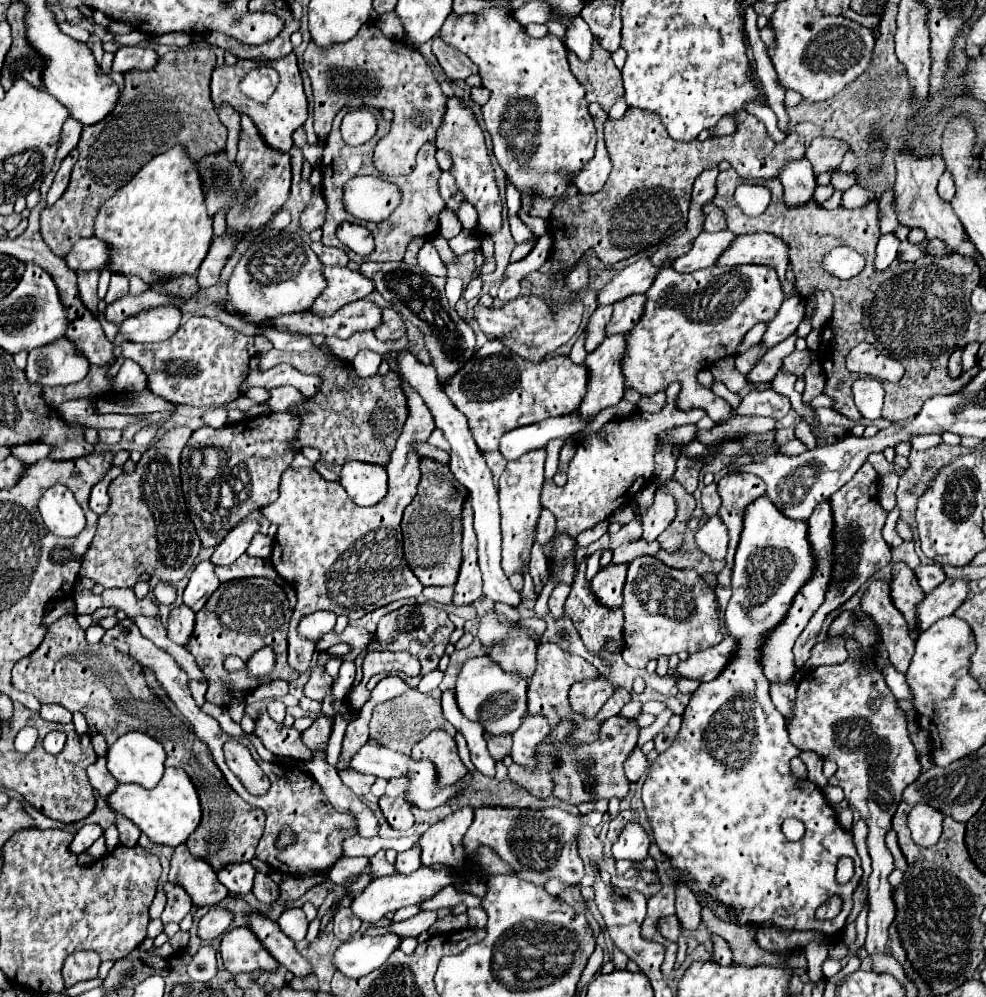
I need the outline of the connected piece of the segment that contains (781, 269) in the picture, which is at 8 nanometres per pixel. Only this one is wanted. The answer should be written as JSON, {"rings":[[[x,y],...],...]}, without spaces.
{"rings":[[[750,233],[750,235],[736,235],[736,239],[728,245],[728,251],[720,255],[716,265],[770,265],[776,269],[782,291],[786,297],[792,293],[792,283],[786,281],[786,267],[788,267],[788,245],[782,239],[776,239],[768,233]]]}

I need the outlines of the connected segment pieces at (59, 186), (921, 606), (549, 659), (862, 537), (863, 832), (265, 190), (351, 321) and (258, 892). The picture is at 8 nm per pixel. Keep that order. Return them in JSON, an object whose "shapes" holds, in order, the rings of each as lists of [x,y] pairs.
{"shapes":[[[[74,149],[74,151],[62,161],[60,171],[56,173],[56,179],[54,179],[54,183],[52,183],[52,189],[48,191],[48,205],[54,205],[54,203],[64,195],[64,191],[66,191],[66,187],[68,187],[68,181],[70,181],[70,171],[72,171],[72,167],[74,167],[76,161],[78,161],[78,151]]],[[[962,579],[944,581],[940,587],[924,595],[924,599],[916,605],[916,629],[926,631],[932,623],[942,617],[954,615],[954,611],[964,603],[968,595],[968,583]]],[[[542,643],[542,645],[538,647],[538,655],[536,655],[536,657],[538,657],[538,667],[536,667],[536,673],[532,675],[532,679],[528,681],[528,711],[530,711],[530,713],[542,713],[544,717],[548,717],[548,721],[550,721],[552,727],[554,727],[560,719],[570,717],[570,719],[576,723],[576,731],[574,731],[572,737],[570,737],[570,741],[572,741],[574,745],[596,741],[600,725],[602,725],[608,717],[618,715],[620,709],[630,701],[630,693],[628,693],[628,691],[616,689],[616,693],[606,701],[606,705],[596,713],[596,717],[592,717],[592,719],[582,719],[582,715],[578,715],[576,711],[572,710],[570,701],[568,701],[568,691],[570,691],[574,681],[598,677],[598,669],[596,669],[592,663],[588,663],[586,659],[562,651],[556,643]]],[[[864,463],[860,471],[848,481],[832,499],[832,517],[834,517],[834,529],[832,529],[832,539],[834,539],[834,563],[832,563],[832,583],[828,585],[824,603],[820,609],[812,615],[808,621],[806,629],[794,643],[794,663],[796,667],[804,667],[804,663],[810,657],[810,649],[816,645],[818,633],[822,629],[822,623],[826,615],[840,605],[844,605],[856,591],[864,587],[864,583],[882,567],[890,563],[890,547],[882,539],[882,527],[886,521],[886,511],[878,503],[878,475],[870,463]]],[[[860,819],[852,825],[852,835],[854,835],[854,843],[856,843],[856,849],[858,849],[858,855],[862,859],[862,869],[864,869],[864,875],[862,875],[862,883],[866,885],[868,881],[868,875],[872,871],[870,867],[870,855],[868,855],[868,847],[866,847],[866,835],[868,835],[868,827],[866,823]]],[[[242,115],[242,133],[240,133],[236,161],[240,163],[240,169],[242,169],[242,175],[244,175],[244,185],[248,185],[248,189],[256,187],[256,197],[248,199],[248,205],[244,209],[242,207],[234,207],[226,215],[226,221],[228,221],[226,233],[228,235],[242,235],[242,237],[246,237],[246,235],[254,233],[256,229],[264,227],[272,219],[272,215],[288,199],[288,195],[290,195],[290,179],[292,179],[292,173],[290,173],[290,155],[270,149],[262,141],[262,137],[256,131],[252,119]]],[[[360,299],[344,305],[332,317],[316,317],[312,313],[302,311],[296,315],[278,317],[270,323],[274,327],[284,325],[294,331],[304,331],[310,335],[324,335],[324,337],[334,335],[340,339],[348,339],[358,331],[374,331],[376,327],[380,327],[380,321],[382,321],[382,309],[368,299]]],[[[256,873],[256,883],[252,887],[254,897],[264,903],[264,905],[272,905],[278,899],[278,885],[264,873]]]]}

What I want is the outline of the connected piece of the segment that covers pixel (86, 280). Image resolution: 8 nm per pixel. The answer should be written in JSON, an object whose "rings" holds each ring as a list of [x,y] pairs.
{"rings":[[[82,271],[78,273],[78,291],[84,307],[92,311],[92,315],[98,317],[98,297],[96,297],[96,285],[98,285],[98,271]]]}

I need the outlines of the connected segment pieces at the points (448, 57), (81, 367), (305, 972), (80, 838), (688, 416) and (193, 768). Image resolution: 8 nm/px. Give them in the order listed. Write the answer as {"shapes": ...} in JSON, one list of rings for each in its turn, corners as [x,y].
{"shapes":[[[[440,37],[434,39],[432,53],[436,55],[440,67],[444,69],[444,73],[446,73],[446,77],[450,81],[464,81],[470,75],[476,75],[478,73],[478,67],[466,55],[462,55],[460,51],[456,51],[450,45],[442,43]]],[[[56,339],[48,347],[28,353],[26,377],[42,387],[66,387],[86,377],[90,361],[70,339]]],[[[250,913],[248,921],[250,929],[256,933],[256,937],[264,943],[264,947],[276,957],[280,965],[284,965],[296,977],[308,977],[312,973],[312,965],[296,951],[294,941],[288,939],[274,921],[264,917],[262,913]]],[[[84,825],[84,827],[80,829],[80,833],[72,839],[70,851],[72,851],[74,855],[84,853],[100,835],[102,835],[102,829],[100,829],[98,825]]],[[[670,383],[666,387],[666,405],[662,407],[662,411],[658,413],[642,413],[636,411],[634,415],[626,417],[626,419],[614,419],[610,423],[606,423],[598,433],[594,433],[592,437],[584,439],[578,447],[576,447],[576,455],[572,457],[570,465],[568,465],[568,481],[566,485],[560,489],[556,483],[550,483],[548,479],[544,481],[544,489],[542,489],[542,505],[544,509],[548,509],[554,517],[556,517],[556,535],[564,533],[570,535],[572,539],[576,539],[578,533],[592,529],[596,523],[608,519],[616,509],[630,505],[630,501],[636,497],[636,493],[652,481],[654,477],[654,453],[656,453],[656,445],[658,445],[658,433],[678,427],[678,425],[690,425],[696,423],[698,419],[704,417],[702,409],[692,409],[692,411],[680,411],[674,405],[674,399],[678,395],[678,383]]],[[[68,615],[50,625],[42,645],[14,665],[12,683],[16,689],[32,693],[40,703],[58,703],[72,713],[82,713],[88,725],[94,725],[98,733],[108,739],[108,745],[128,731],[152,735],[168,753],[166,767],[182,767],[198,791],[202,819],[186,843],[192,855],[206,859],[214,869],[254,859],[256,843],[264,831],[264,813],[244,803],[236,791],[224,783],[224,775],[220,775],[216,763],[212,763],[208,745],[196,739],[166,705],[160,705],[160,699],[148,689],[140,663],[132,657],[110,645],[86,643],[84,629]]]]}

